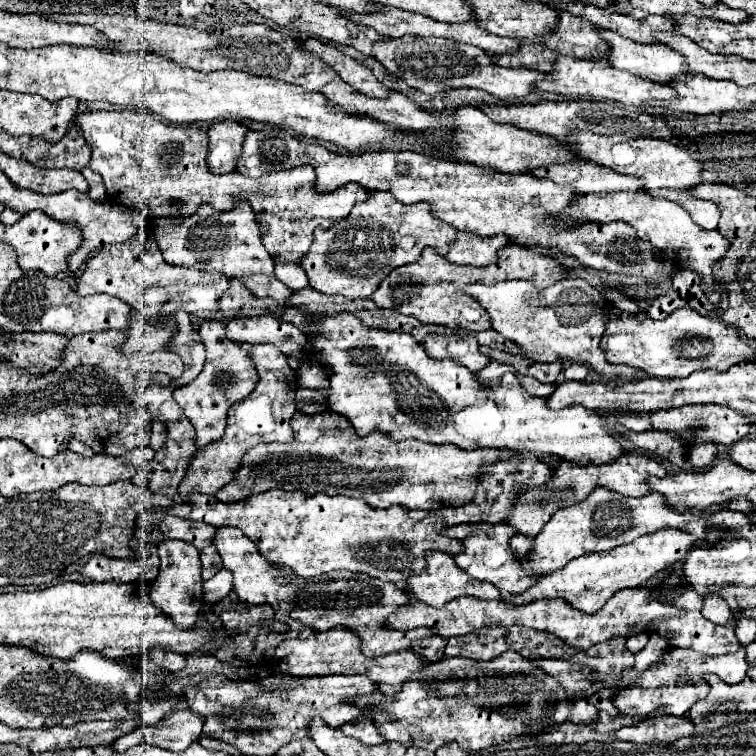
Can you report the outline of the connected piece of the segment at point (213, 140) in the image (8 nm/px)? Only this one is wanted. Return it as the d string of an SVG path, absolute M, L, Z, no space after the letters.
M218 121L208 129L208 165L212 173L224 175L236 171L246 131L248 127L238 121Z

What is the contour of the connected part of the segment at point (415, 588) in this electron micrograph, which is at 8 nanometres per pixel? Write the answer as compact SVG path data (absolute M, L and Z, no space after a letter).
M434 551L428 553L428 569L416 577L404 583L404 589L408 589L418 601L432 605L432 607L440 607L448 601L452 601L452 597L462 597L462 595L472 595L472 597L488 597L488 599L496 599L498 597L498 589L496 585L488 583L488 581L478 581L478 579L470 579L468 573L464 569L460 569L454 563L454 557L442 551Z

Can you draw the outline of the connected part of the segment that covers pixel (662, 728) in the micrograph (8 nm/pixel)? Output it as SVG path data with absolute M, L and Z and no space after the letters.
M658 715L658 717L648 717L638 725L622 727L614 735L620 741L630 741L638 745L660 745L660 743L668 745L668 743L676 743L682 737L690 737L694 733L696 727L690 717Z

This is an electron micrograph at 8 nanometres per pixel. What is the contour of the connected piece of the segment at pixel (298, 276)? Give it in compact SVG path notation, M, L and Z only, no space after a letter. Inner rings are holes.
M276 263L276 265L274 265L274 273L276 273L276 277L278 277L282 283L286 283L292 291L308 287L308 277L306 277L304 269L302 269L298 263Z

